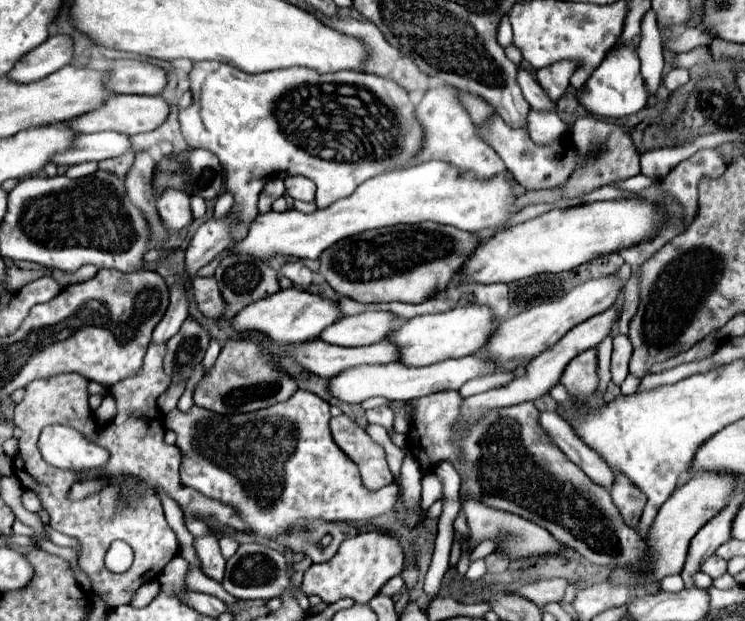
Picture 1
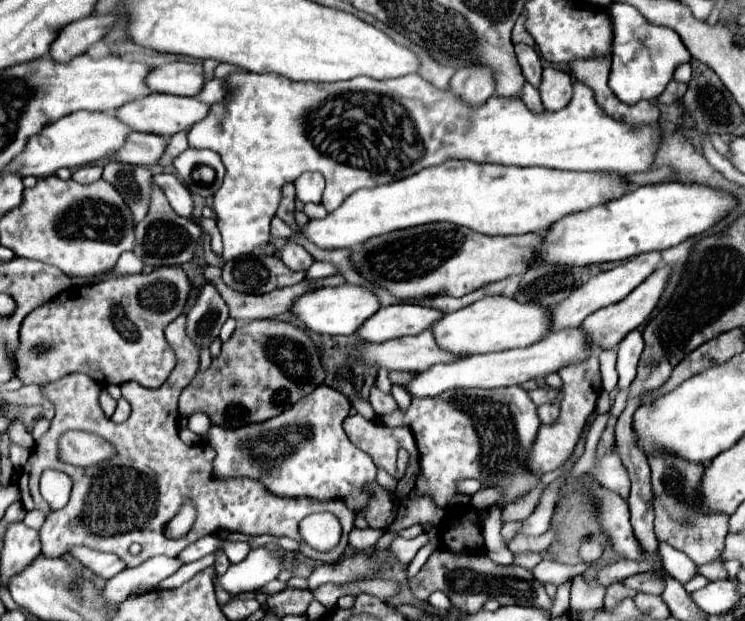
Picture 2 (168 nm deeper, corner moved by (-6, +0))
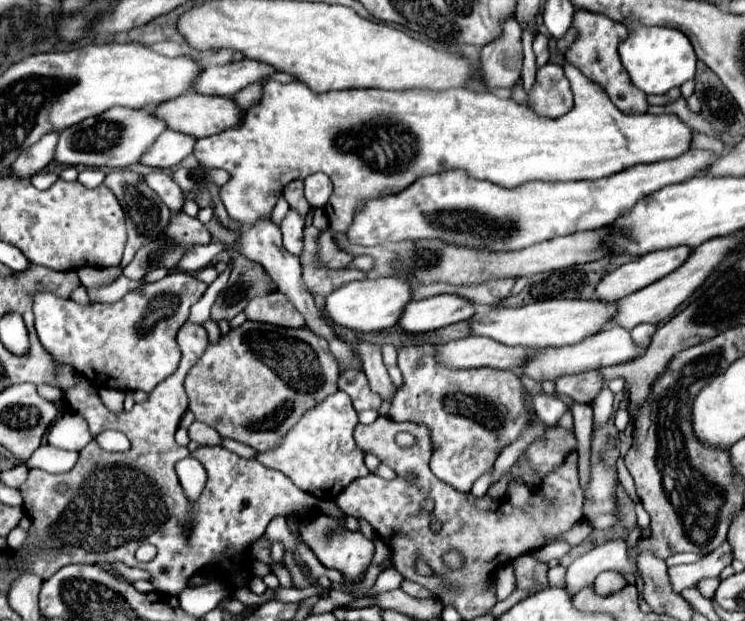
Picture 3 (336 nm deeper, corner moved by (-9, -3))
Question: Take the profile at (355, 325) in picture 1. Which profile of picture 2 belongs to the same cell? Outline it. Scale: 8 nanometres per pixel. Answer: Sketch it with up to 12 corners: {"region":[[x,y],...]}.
{"region":[[408,305],[382,307],[358,335],[384,343],[430,329],[444,311]]}

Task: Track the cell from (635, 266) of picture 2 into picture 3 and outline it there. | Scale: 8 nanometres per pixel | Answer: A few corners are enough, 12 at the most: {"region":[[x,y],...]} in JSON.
{"region":[[689,246],[639,256],[607,274],[599,302],[617,302],[679,268]]}

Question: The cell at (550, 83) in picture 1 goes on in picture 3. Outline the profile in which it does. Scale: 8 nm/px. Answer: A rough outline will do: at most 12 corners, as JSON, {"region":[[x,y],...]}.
{"region":[[545,64],[529,96],[531,108],[559,118],[573,108],[561,66]]}

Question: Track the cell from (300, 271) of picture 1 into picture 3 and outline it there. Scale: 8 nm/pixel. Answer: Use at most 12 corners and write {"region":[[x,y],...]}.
{"region":[[295,210],[281,222],[283,246],[289,254],[303,252],[303,226]]}

